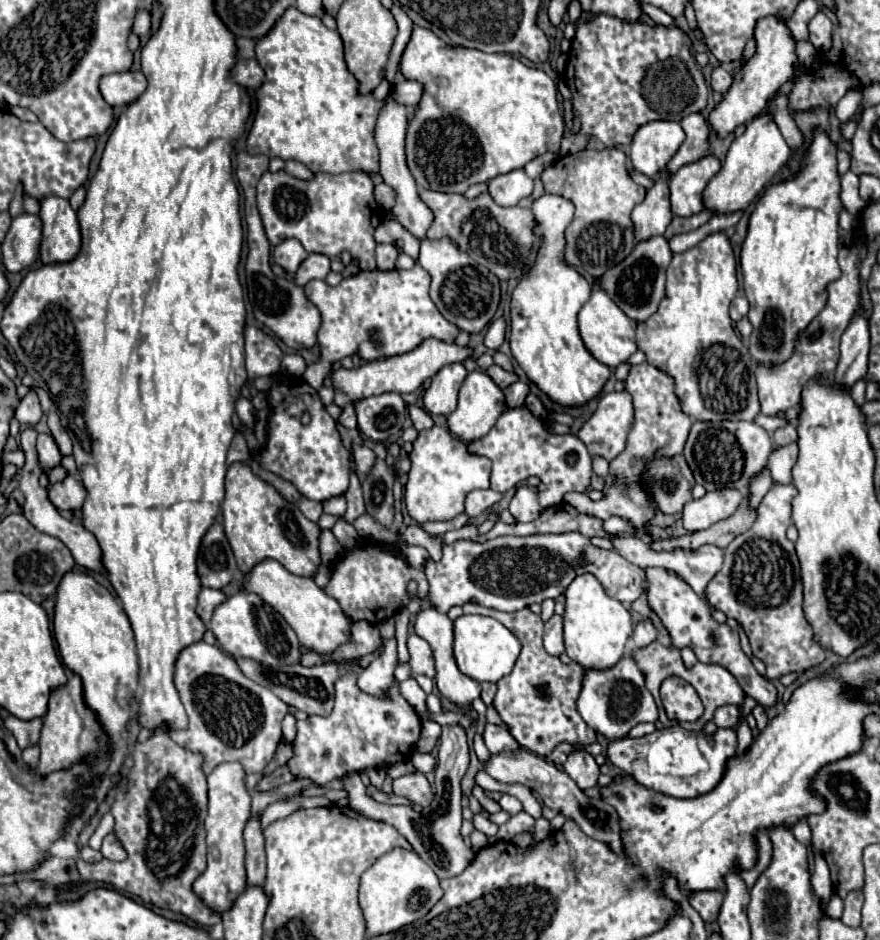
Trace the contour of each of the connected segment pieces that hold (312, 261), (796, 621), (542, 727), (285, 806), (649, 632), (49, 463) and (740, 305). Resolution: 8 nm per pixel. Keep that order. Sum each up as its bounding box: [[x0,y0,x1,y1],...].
[[295,254,329,286],[707,484,825,678],[463,604,597,758],[263,796,331,828],[633,620,657,648],[37,434,61,468],[731,296,749,322]]

